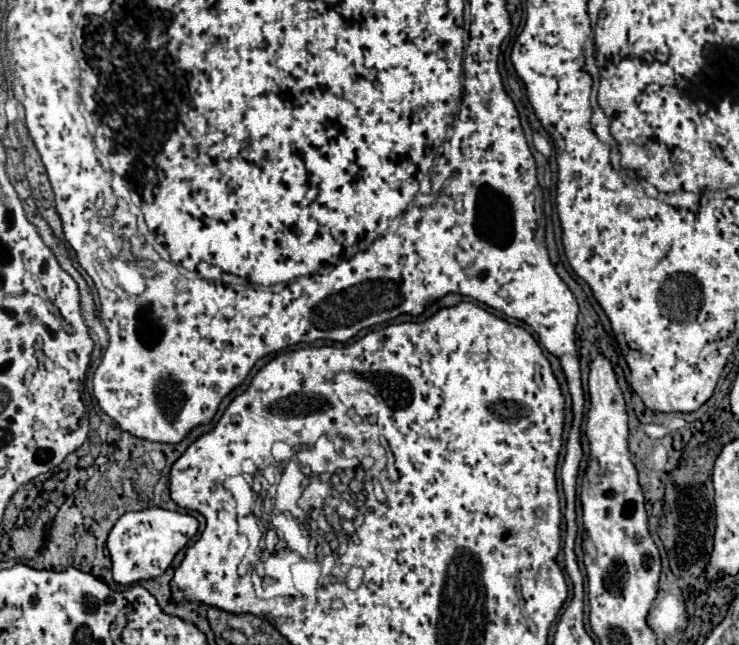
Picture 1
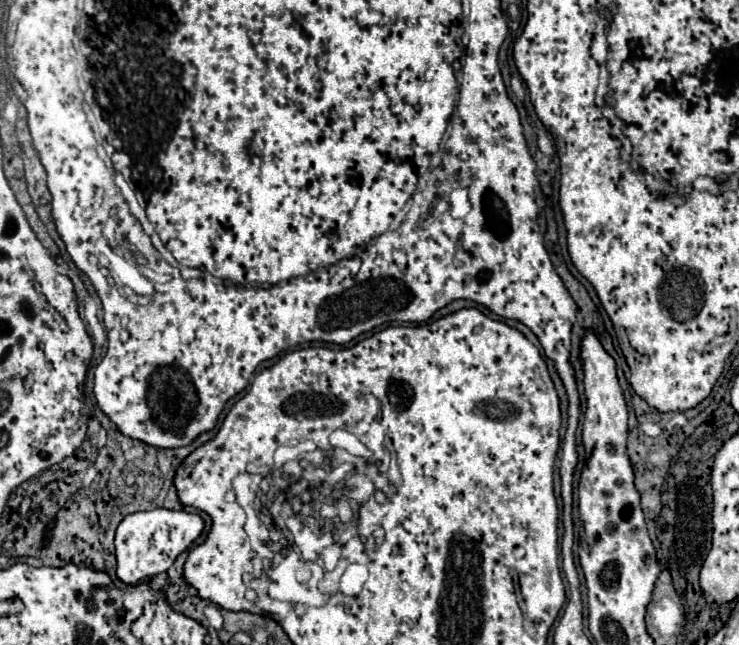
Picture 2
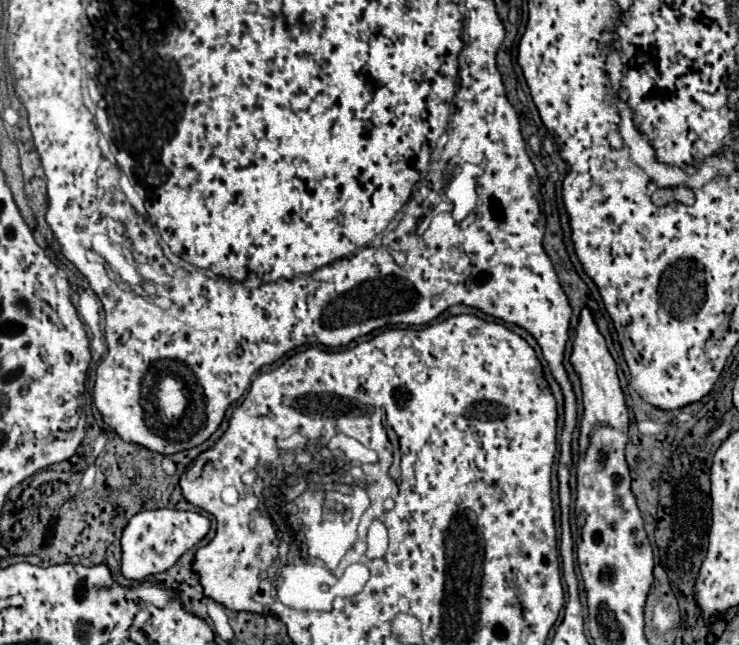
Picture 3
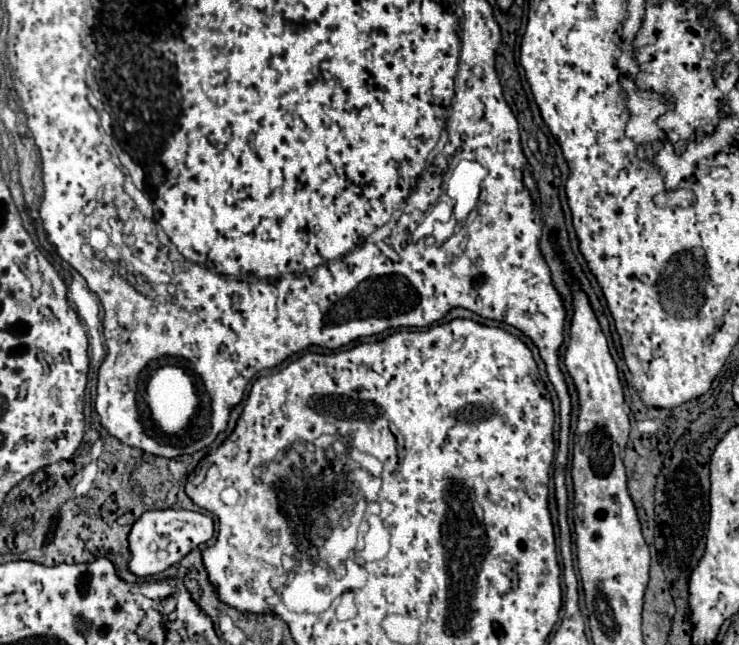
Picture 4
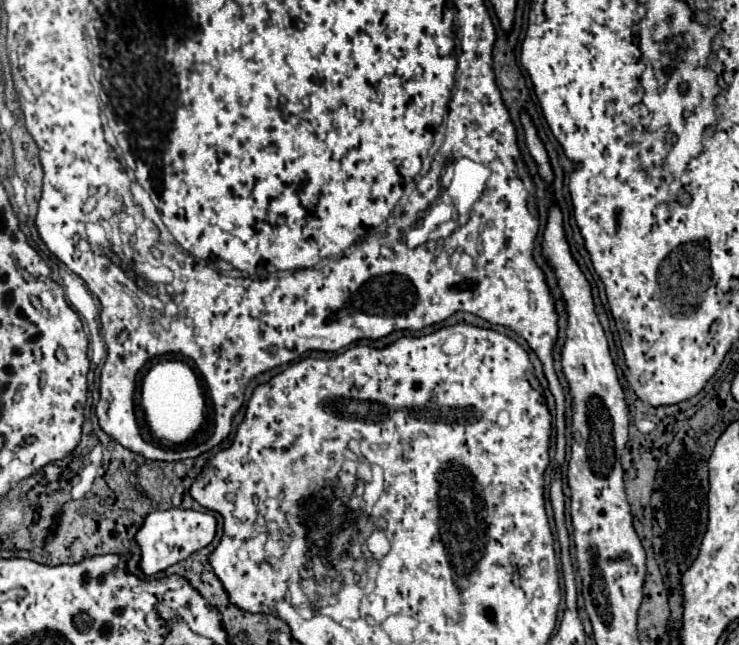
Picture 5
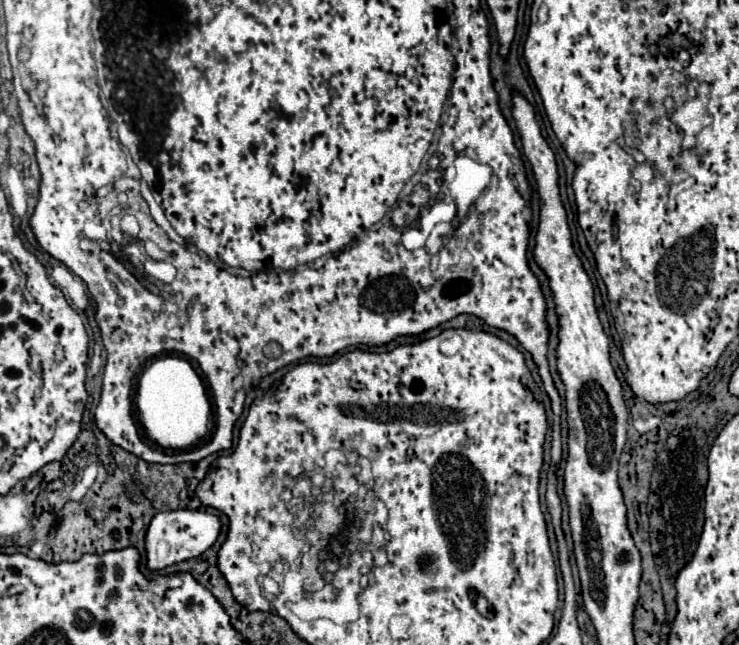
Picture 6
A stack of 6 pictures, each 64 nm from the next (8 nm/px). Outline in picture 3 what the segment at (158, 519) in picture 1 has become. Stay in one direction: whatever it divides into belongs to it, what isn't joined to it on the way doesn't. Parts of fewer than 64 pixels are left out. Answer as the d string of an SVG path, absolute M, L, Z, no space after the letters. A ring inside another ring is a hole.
M144 510L134 514L122 530L120 546L122 546L122 576L128 580L142 580L152 574L160 574L174 566L174 562L198 544L210 530L210 520L194 511Z

